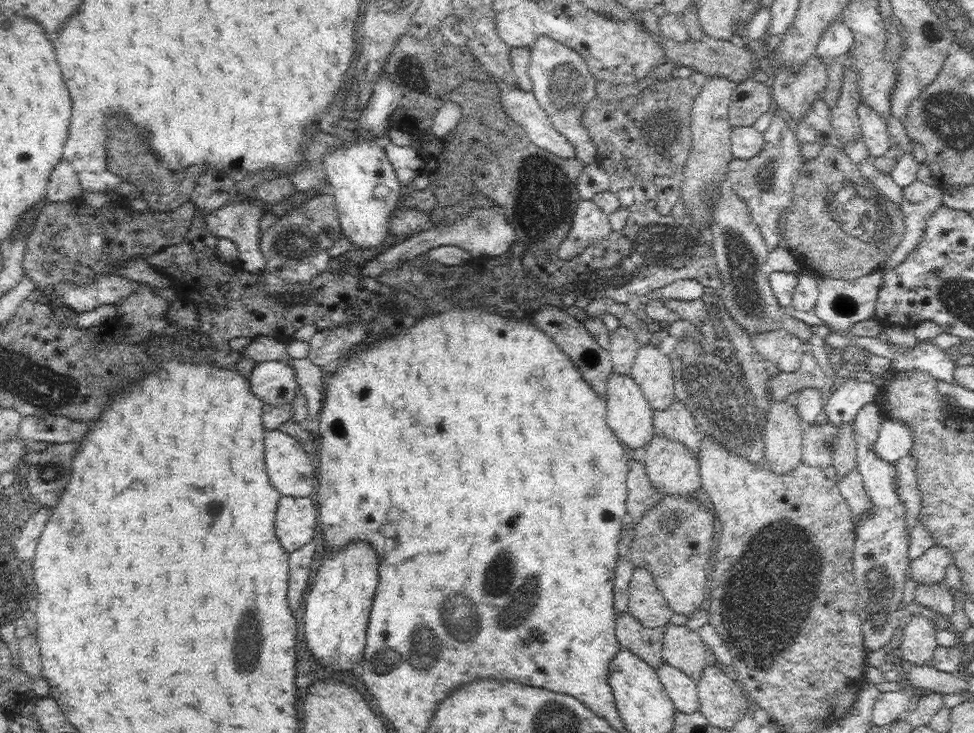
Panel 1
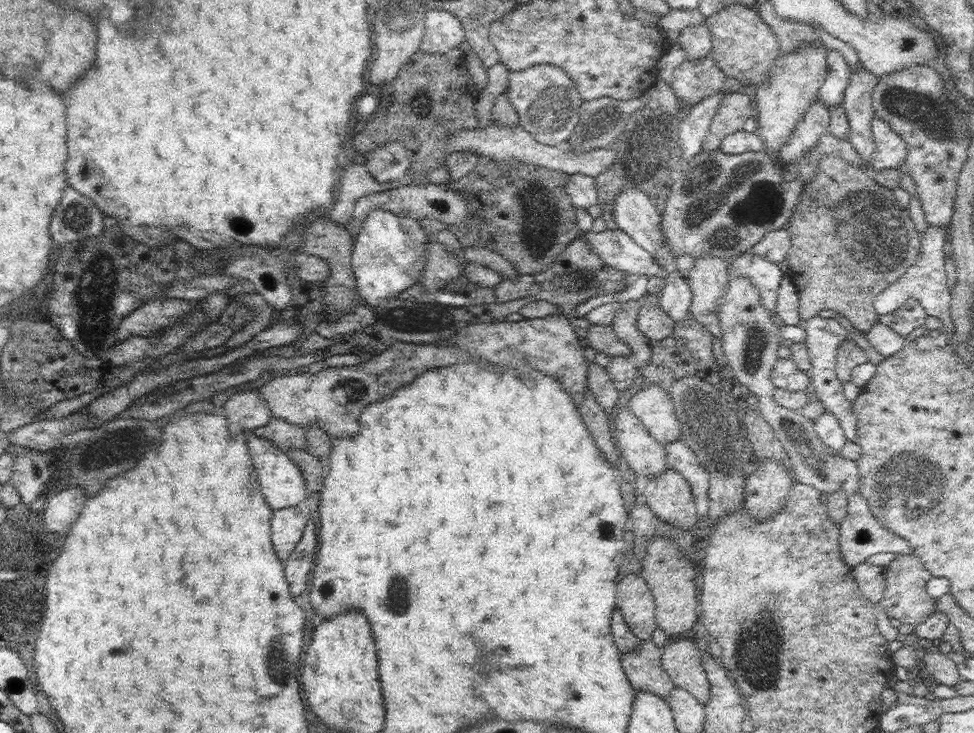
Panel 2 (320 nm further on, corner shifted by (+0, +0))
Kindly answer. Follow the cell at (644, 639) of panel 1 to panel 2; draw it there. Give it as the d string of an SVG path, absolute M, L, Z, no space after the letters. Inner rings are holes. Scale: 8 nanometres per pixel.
M639 641L639 646L630 653L621 655L622 668L636 692L652 693L668 701L675 685L662 668L664 647L652 641Z

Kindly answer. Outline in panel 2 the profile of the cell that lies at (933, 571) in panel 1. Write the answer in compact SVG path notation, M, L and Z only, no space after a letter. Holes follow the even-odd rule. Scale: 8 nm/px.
M896 554L883 570L885 576L885 591L879 600L879 610L901 623L914 627L922 624L936 609L935 600L926 592L926 582L930 580L930 571L926 570L918 556L910 554Z

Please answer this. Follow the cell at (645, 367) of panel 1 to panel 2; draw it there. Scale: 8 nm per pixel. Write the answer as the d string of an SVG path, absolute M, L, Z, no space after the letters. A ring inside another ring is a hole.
M644 385L629 402L628 408L640 419L640 422L648 429L648 432L662 445L670 444L681 438L681 424L679 423L673 402L668 391L659 385Z

